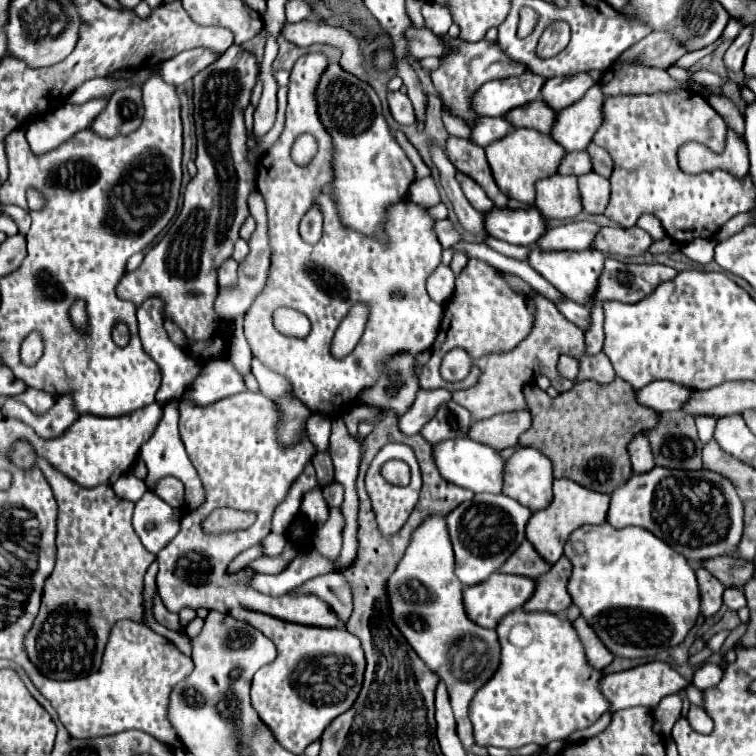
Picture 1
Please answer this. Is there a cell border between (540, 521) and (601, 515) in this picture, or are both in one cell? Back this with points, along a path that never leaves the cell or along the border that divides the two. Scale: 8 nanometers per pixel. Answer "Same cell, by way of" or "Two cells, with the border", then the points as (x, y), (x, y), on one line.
Same cell, by way of (551, 513)

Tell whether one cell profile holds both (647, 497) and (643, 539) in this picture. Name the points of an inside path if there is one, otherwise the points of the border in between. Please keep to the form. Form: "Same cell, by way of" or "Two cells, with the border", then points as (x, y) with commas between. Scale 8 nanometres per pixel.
Two cells, with the border (617, 528), (623, 529), (627, 526), (645, 528), (645, 530), (652, 532), (670, 547)

